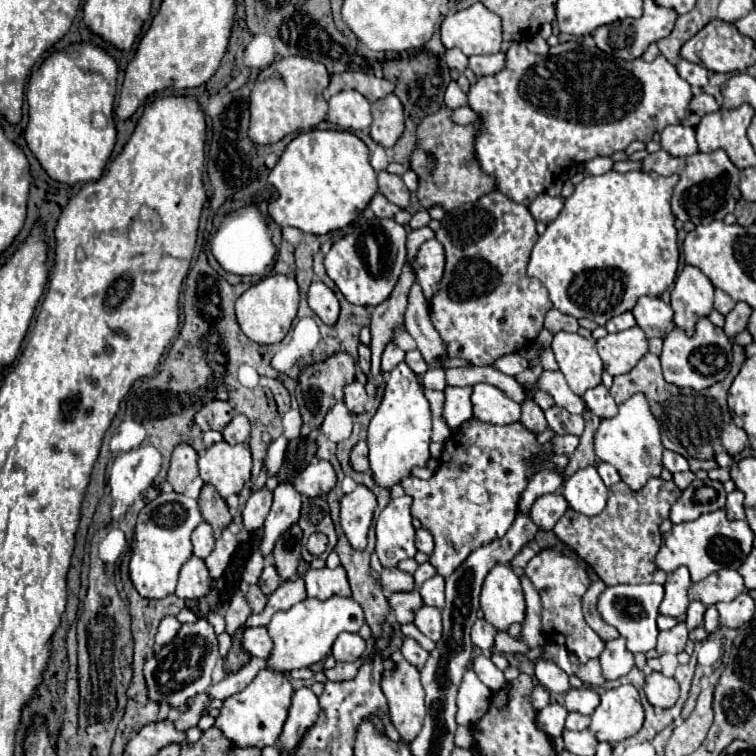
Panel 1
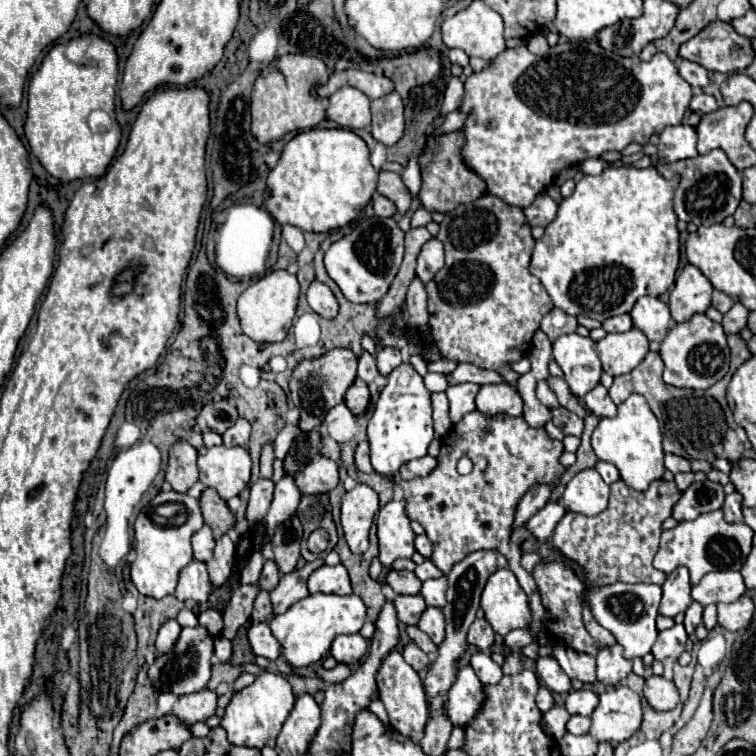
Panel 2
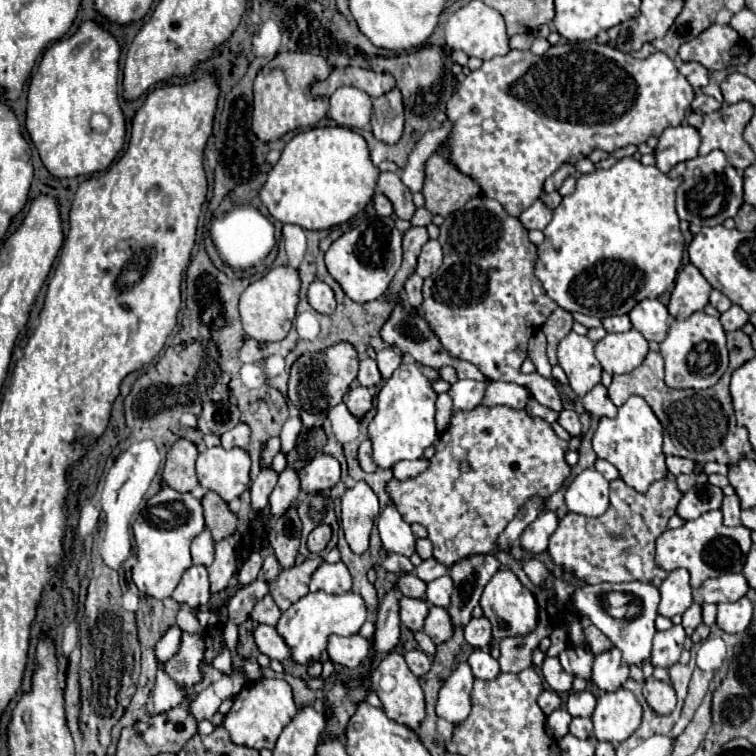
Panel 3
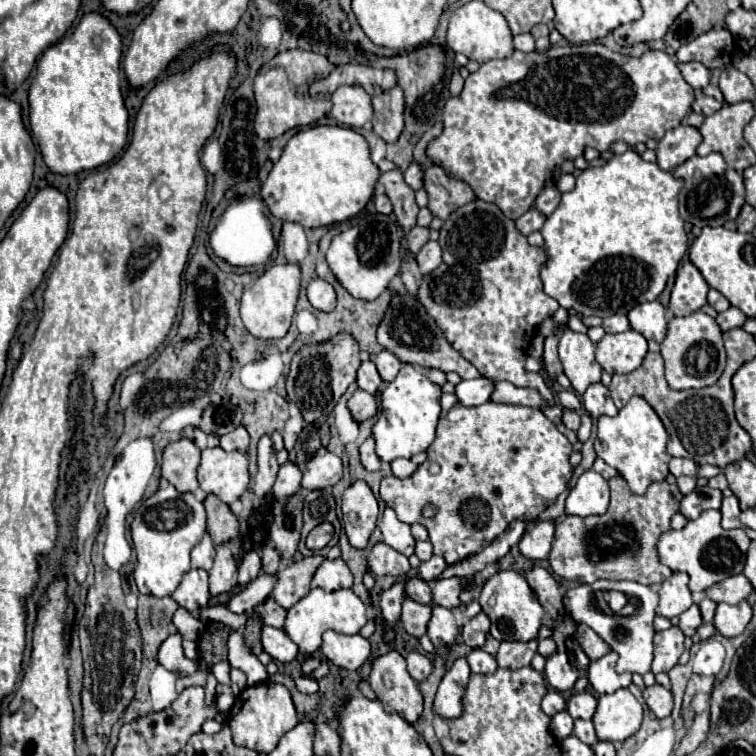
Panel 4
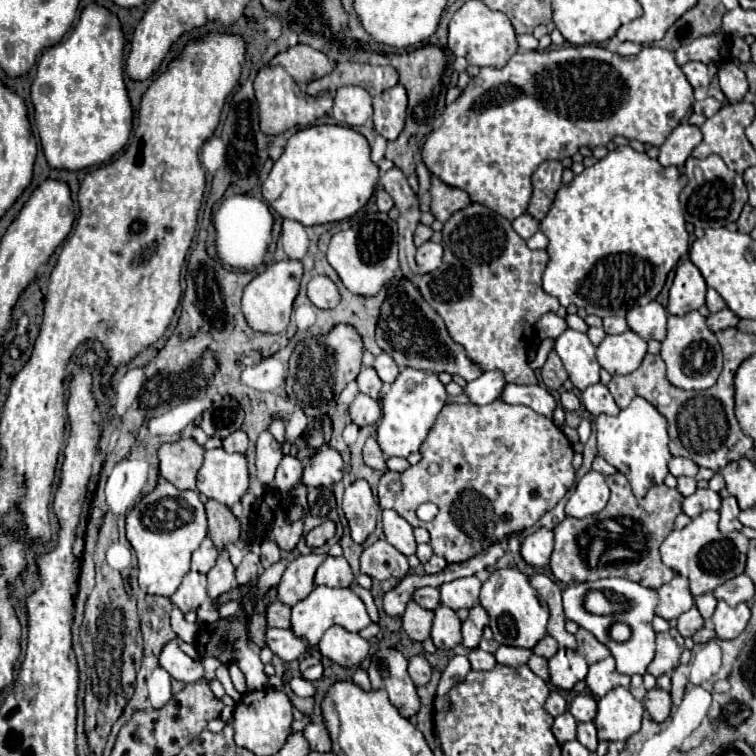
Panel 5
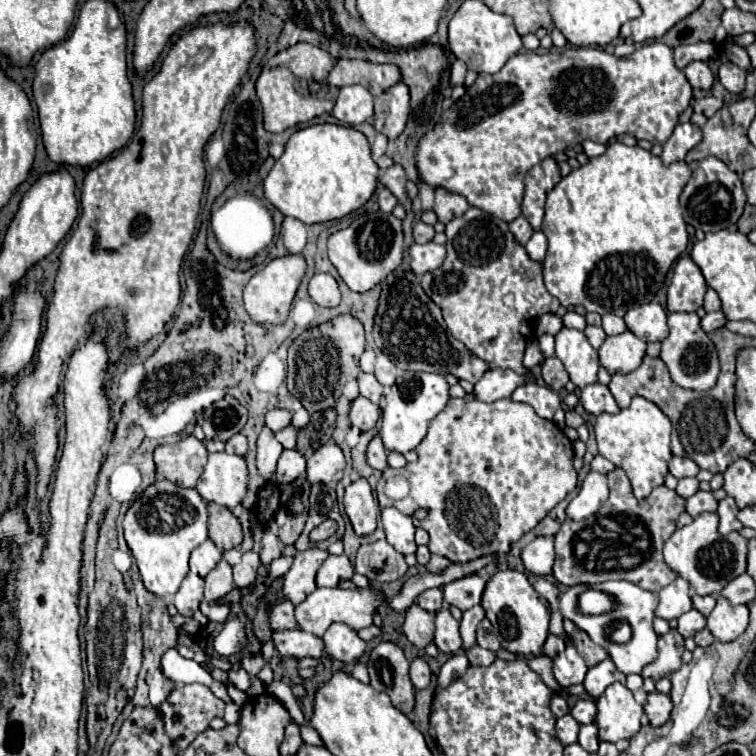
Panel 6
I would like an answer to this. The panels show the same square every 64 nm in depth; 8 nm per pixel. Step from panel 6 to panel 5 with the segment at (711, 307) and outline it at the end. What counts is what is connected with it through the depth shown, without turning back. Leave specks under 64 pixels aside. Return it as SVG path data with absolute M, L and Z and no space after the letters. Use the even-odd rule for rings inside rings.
M708 288L708 294L706 294L706 306L708 306L710 312L718 312L718 310L724 310L724 308L726 308L722 296L720 296L714 288Z

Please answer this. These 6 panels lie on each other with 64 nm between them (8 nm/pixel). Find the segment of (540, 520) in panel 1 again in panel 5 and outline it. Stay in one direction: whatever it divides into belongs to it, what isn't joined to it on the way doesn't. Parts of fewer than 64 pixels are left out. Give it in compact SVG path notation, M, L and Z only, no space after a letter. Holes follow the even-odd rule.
M538 528L532 536L528 536L524 540L520 552L522 552L522 558L526 560L526 564L530 564L532 568L548 568L552 546L554 546L552 530Z

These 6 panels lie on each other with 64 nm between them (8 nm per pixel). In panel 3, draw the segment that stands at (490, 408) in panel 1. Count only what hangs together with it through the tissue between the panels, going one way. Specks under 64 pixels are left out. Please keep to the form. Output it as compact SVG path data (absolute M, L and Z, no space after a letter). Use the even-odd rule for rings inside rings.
M490 382L486 396L482 400L484 406L510 406L510 408L526 408L530 400L530 392L518 384L508 384L508 382Z

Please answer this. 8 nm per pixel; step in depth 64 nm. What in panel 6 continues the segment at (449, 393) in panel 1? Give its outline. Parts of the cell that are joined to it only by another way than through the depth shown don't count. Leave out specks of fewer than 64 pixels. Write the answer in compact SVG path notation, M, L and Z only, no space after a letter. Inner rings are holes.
M492 368L474 384L474 396L482 402L494 402L498 398L510 398L518 386L528 384L528 382L536 382L534 374L520 376L518 372L512 372L512 370Z

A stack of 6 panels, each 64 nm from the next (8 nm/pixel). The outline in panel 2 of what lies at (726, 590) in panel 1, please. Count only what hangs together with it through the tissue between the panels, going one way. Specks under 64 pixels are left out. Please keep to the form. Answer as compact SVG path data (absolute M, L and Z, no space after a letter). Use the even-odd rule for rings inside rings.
M718 570L706 574L700 584L692 586L692 598L702 606L720 604L720 602L734 602L746 592L744 578L740 572L734 570Z

